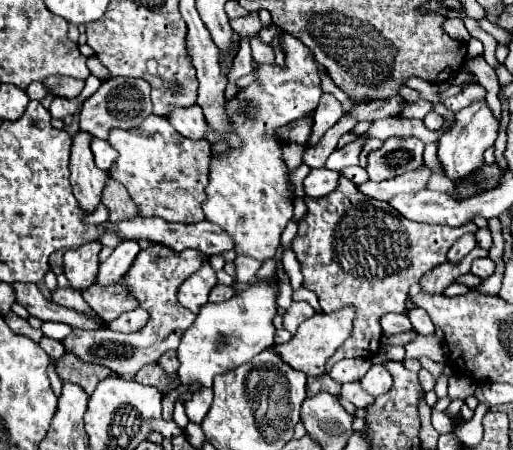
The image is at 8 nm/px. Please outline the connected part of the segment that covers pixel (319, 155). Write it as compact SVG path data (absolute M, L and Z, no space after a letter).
M341 118L335 126L331 126L325 136L315 144L315 146L307 146L307 150L303 152L303 162L309 166L309 168L323 168L325 166L325 160L329 158L329 154L337 148L337 142L339 138L351 130L355 126L355 122L351 118Z

